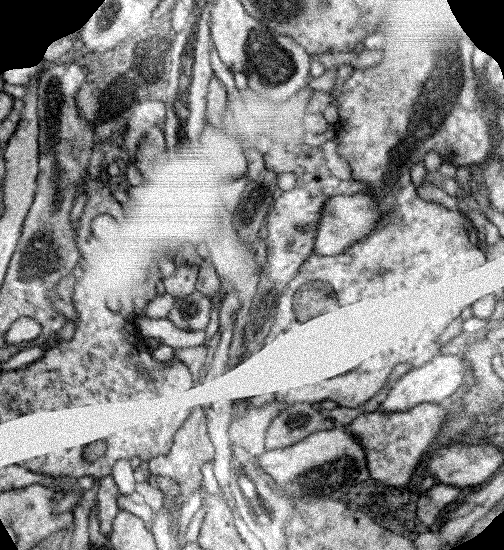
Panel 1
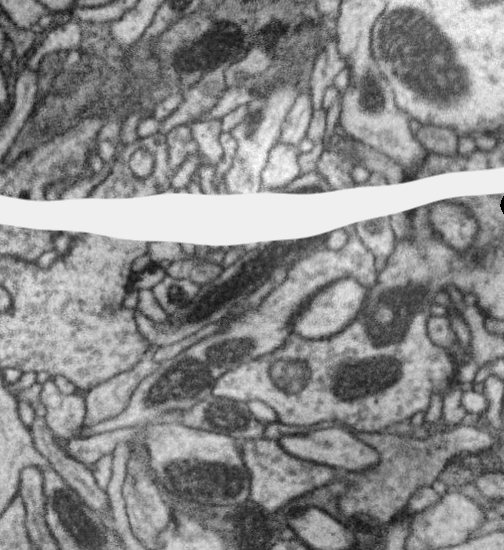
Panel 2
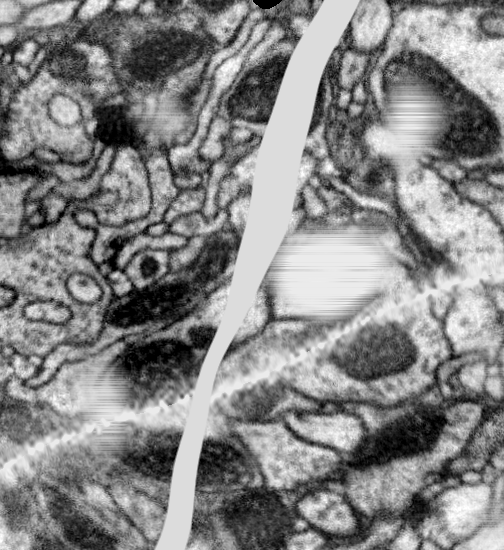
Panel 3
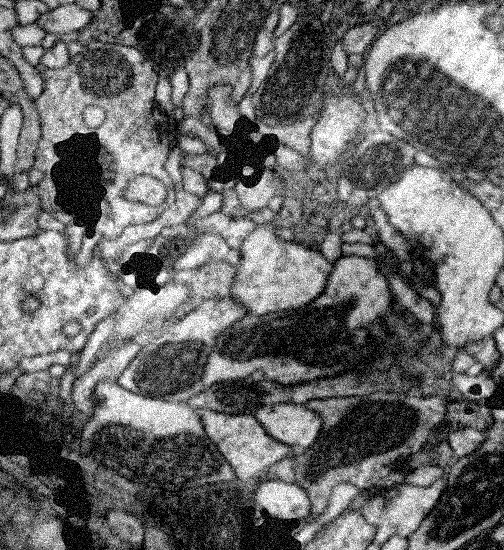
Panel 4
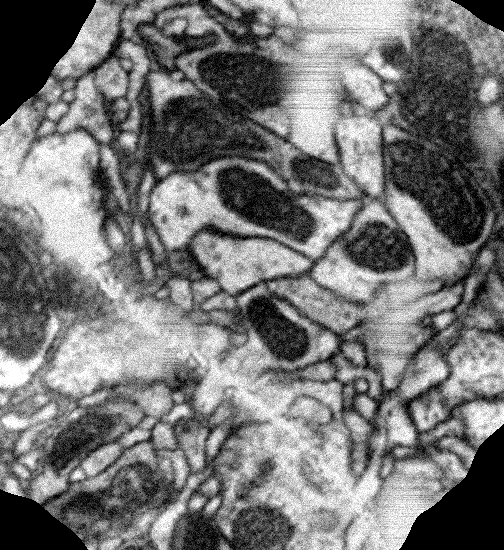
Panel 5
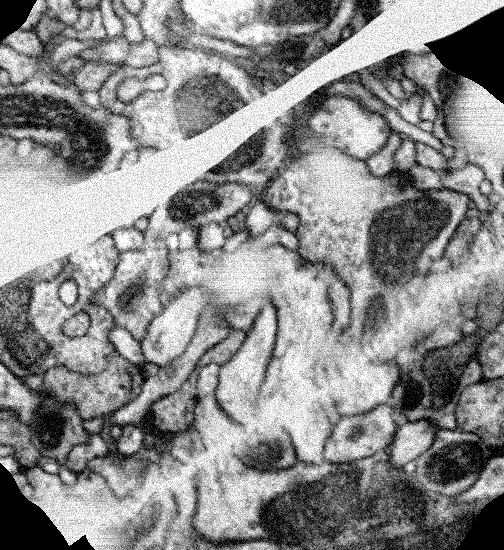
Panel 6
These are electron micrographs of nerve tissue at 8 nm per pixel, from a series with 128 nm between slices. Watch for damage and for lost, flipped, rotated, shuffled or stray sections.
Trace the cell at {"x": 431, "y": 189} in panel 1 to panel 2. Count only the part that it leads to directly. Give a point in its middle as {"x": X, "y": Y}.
{"x": 440, "y": 331}

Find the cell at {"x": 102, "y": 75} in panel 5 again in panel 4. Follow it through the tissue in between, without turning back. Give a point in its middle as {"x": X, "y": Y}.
{"x": 463, "y": 361}

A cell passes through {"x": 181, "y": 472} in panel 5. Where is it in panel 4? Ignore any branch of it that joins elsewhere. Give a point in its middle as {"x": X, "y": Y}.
{"x": 225, "y": 112}

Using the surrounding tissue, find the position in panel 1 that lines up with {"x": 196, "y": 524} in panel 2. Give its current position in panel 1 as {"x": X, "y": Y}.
{"x": 329, "y": 521}

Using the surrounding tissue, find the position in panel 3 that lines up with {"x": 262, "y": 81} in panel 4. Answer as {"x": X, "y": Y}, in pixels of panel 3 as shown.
{"x": 240, "y": 79}

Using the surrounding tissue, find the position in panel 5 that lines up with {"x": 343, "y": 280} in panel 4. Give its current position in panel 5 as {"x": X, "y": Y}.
{"x": 175, "y": 212}

